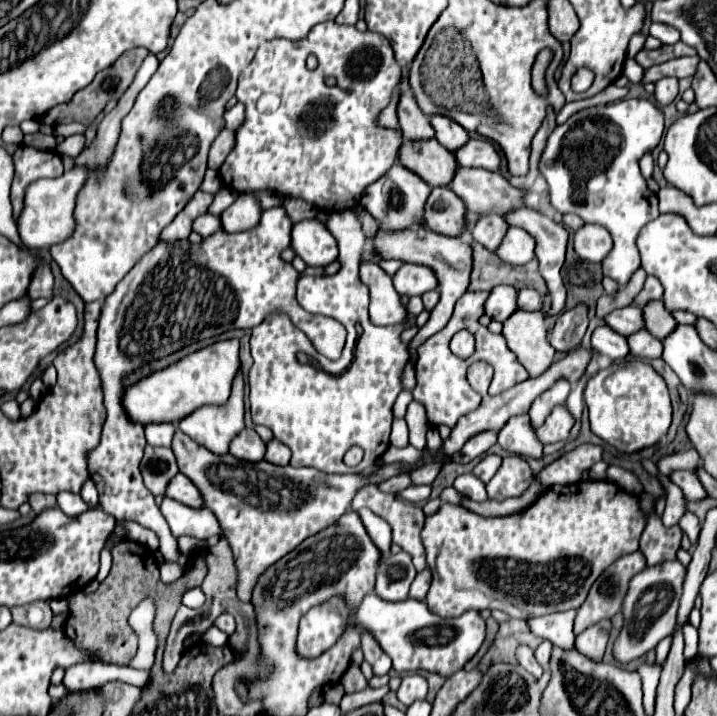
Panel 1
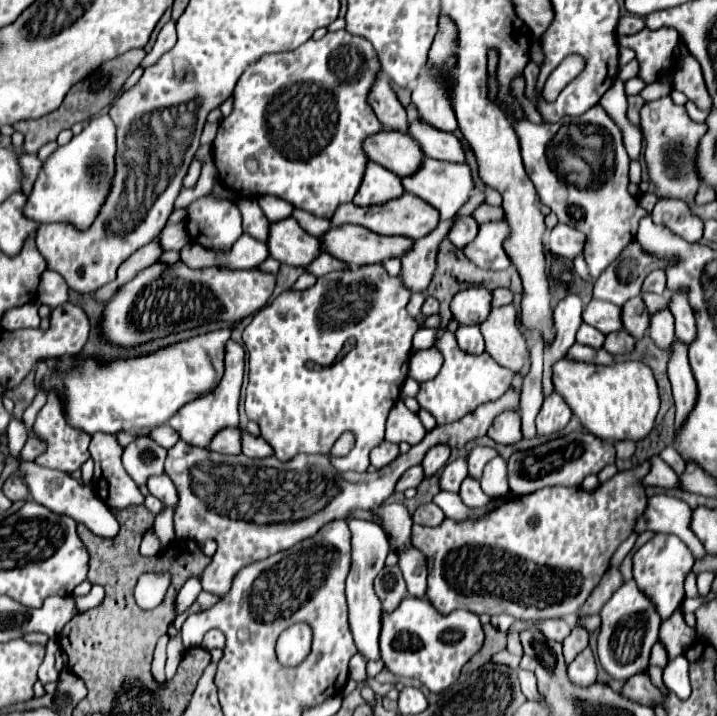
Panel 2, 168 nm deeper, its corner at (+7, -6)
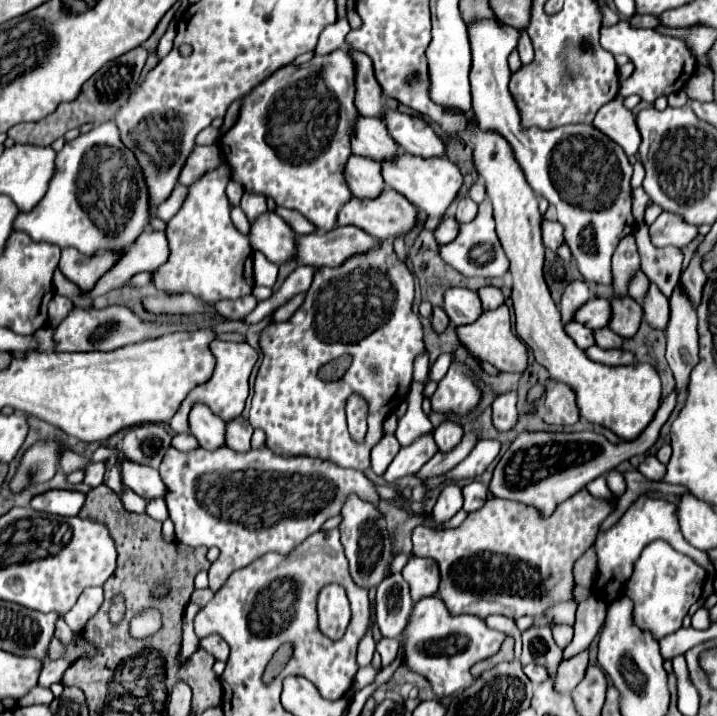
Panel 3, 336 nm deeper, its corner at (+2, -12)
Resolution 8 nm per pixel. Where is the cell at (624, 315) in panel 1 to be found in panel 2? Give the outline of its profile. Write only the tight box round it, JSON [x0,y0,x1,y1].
[583,300,623,334]

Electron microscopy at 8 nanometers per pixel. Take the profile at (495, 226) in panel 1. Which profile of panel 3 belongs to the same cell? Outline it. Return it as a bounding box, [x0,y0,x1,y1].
[436,216,460,244]

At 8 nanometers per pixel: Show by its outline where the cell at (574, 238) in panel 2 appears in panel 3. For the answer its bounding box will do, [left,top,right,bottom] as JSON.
[542,220,564,252]

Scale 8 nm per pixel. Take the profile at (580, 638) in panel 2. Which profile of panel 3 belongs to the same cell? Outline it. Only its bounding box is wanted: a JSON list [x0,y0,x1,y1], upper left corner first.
[554,650,588,694]

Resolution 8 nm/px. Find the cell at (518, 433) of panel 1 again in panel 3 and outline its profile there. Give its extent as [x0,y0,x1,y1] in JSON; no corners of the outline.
[492,392,518,432]

